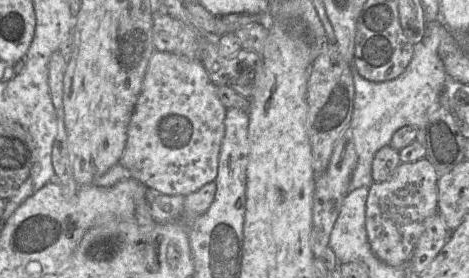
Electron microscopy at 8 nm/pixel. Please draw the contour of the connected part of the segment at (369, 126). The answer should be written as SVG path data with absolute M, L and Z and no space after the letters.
M430 21L425 33L413 46L413 56L406 69L392 80L374 82L360 76L352 68L354 81L354 108L349 128L352 130L357 164L349 182L349 191L370 185L372 178L372 161L375 153L390 144L393 134L406 125L424 126L428 115L440 104L439 97L448 79L443 61L438 55L441 38L451 33L443 22Z

